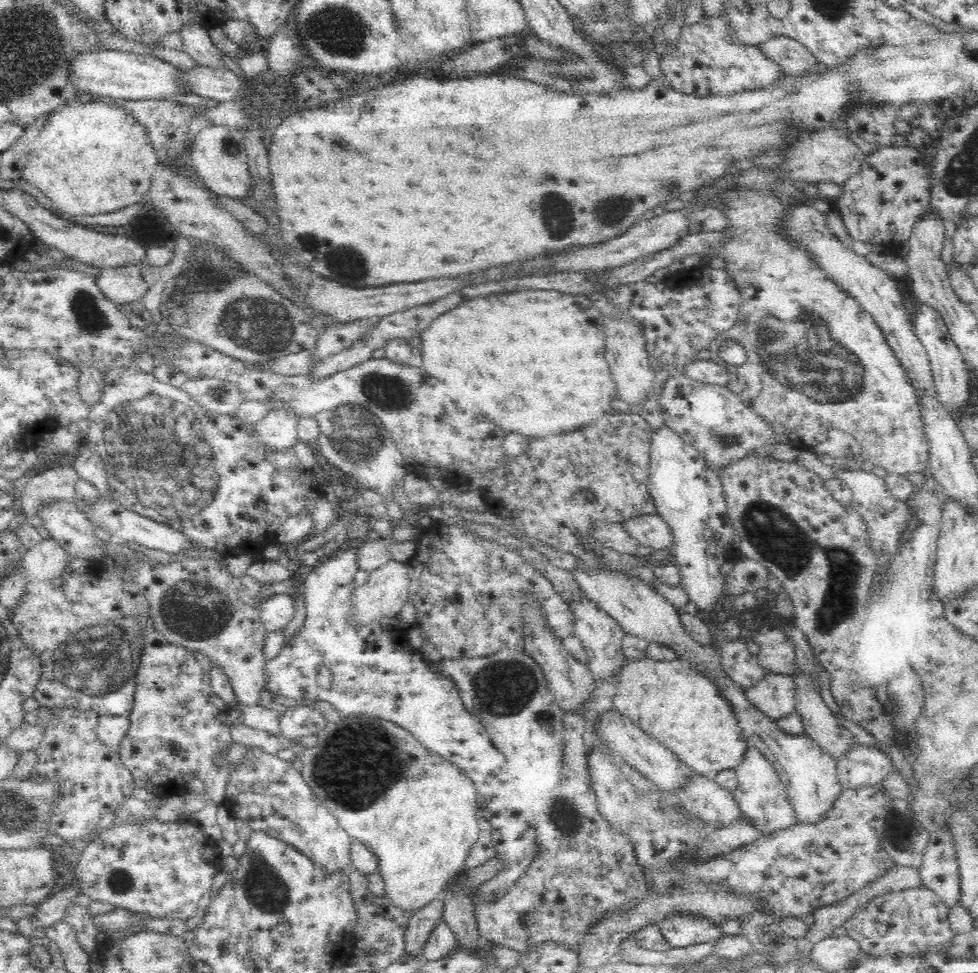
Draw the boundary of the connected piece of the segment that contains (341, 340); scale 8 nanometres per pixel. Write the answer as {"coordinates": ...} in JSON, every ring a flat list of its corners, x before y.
{"coordinates":[[364,318,338,324,334,328,326,328,318,334,318,340,312,353,320,360,328,355,350,348,358,339,362,338,365,330,377,323,377,318]]}

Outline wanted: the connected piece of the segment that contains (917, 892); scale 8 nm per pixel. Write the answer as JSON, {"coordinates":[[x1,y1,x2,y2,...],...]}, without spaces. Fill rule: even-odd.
{"coordinates":[[924,886,874,896,856,908,850,917,834,919,838,929,856,939,864,955,911,955,937,953,938,948,956,936,948,920,949,907,933,890]]}

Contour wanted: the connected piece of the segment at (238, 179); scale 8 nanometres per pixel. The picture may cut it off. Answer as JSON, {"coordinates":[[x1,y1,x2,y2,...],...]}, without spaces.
{"coordinates":[[201,122,195,143,192,144,192,157,197,173,203,177,208,188,229,203,246,199,252,187,243,134,244,132,237,128]]}

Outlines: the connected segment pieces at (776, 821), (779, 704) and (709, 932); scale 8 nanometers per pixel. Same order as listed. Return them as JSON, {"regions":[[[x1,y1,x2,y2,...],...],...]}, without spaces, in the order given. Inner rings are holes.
{"regions":[[[748,746,742,762,734,768,737,785,731,790,744,817,760,835,772,835,798,824,794,807,790,804,784,783,780,780,771,760,768,760,760,749]],[[768,672,758,684,744,691,748,702,774,721,795,712,795,684,791,675]],[[670,916,660,920,659,929,667,944,674,948,686,948,721,936,719,924,701,916]]]}

